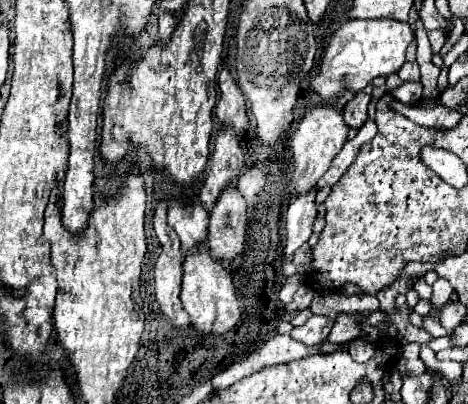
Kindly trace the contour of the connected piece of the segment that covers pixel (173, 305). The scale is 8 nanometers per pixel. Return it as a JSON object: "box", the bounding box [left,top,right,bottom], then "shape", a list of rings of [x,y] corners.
{"box":[154,201,190,329],"shape":[[[160,201],[154,213],[154,233],[160,239],[162,253],[156,261],[154,269],[154,287],[156,287],[156,301],[160,303],[160,311],[168,317],[174,329],[184,329],[190,325],[188,315],[180,303],[180,283],[182,283],[182,253],[180,253],[180,239],[176,231],[166,223],[166,209],[168,203]]]}

